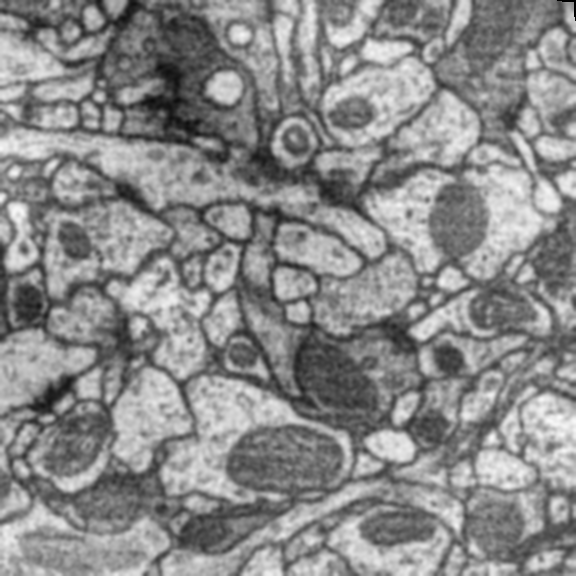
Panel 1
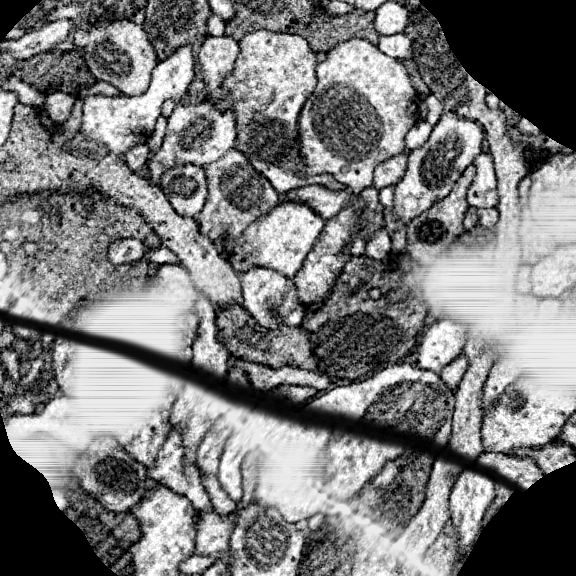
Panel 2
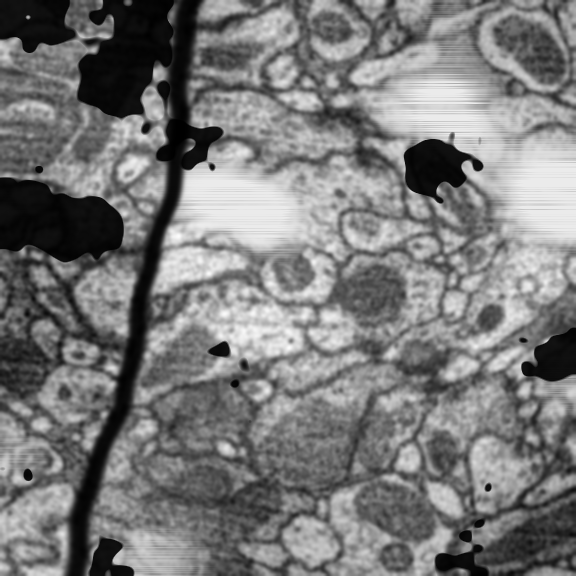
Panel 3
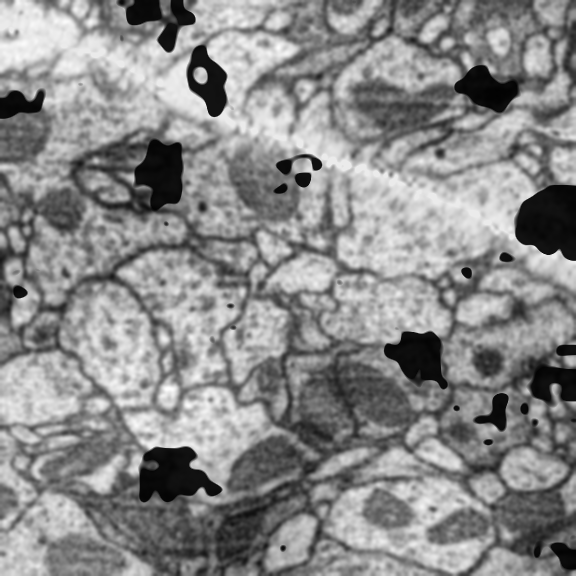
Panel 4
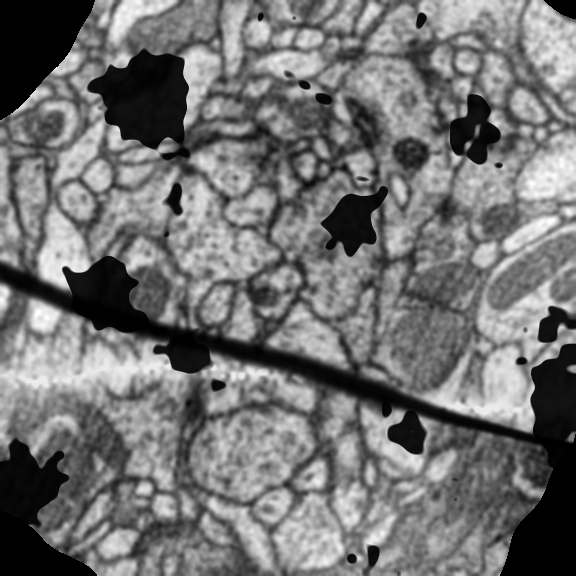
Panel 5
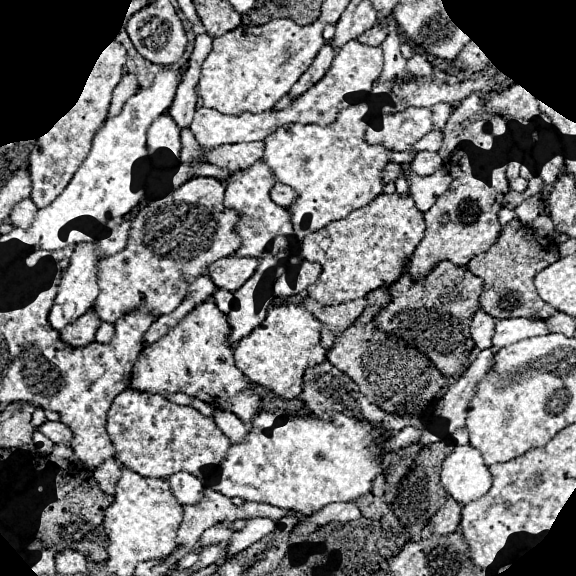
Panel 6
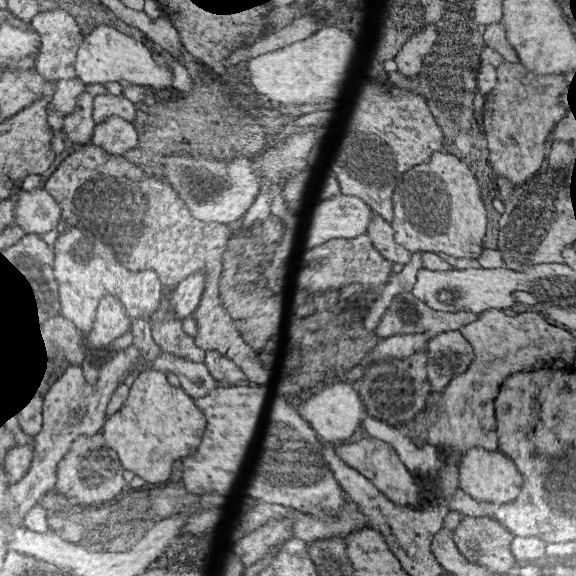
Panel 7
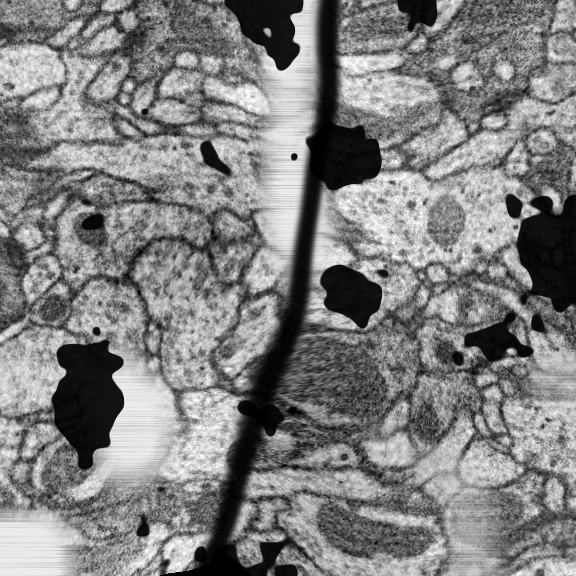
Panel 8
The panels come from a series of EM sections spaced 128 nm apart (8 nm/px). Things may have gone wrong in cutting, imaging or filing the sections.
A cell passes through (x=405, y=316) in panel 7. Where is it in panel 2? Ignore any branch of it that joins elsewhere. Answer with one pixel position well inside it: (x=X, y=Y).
(x=430, y=235)

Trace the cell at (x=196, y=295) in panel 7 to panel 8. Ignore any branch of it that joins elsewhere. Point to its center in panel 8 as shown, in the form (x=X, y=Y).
(x=262, y=272)

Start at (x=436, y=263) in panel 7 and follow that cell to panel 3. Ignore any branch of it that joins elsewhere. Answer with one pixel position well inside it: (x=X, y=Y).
(x=424, y=249)

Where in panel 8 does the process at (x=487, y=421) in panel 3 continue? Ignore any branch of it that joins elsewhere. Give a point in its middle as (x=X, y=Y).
(x=433, y=403)

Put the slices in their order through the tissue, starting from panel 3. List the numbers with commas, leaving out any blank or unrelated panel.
3, 5, 6, 4, 8, 1, 2, 7

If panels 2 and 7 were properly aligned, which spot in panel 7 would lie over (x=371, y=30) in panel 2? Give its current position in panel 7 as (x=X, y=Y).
(x=491, y=181)

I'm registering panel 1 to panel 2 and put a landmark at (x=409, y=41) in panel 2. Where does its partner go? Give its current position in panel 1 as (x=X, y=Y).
(x=556, y=205)

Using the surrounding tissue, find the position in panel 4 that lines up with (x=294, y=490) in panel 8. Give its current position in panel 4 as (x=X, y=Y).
(x=341, y=492)

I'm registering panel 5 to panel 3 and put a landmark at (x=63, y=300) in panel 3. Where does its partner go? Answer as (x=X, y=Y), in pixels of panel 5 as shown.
(x=205, y=495)

